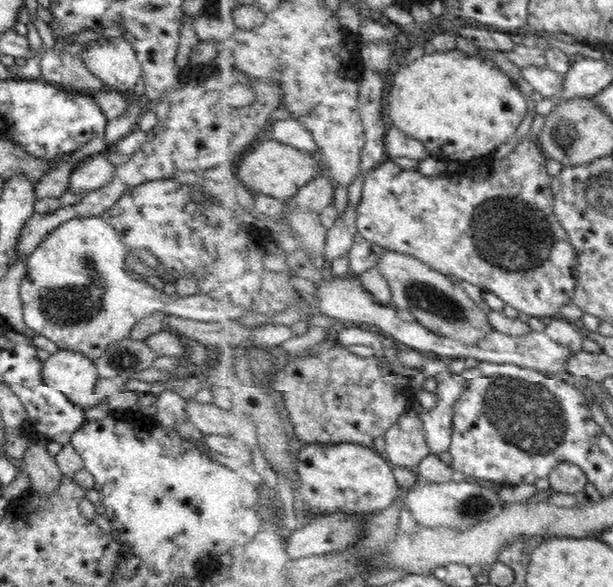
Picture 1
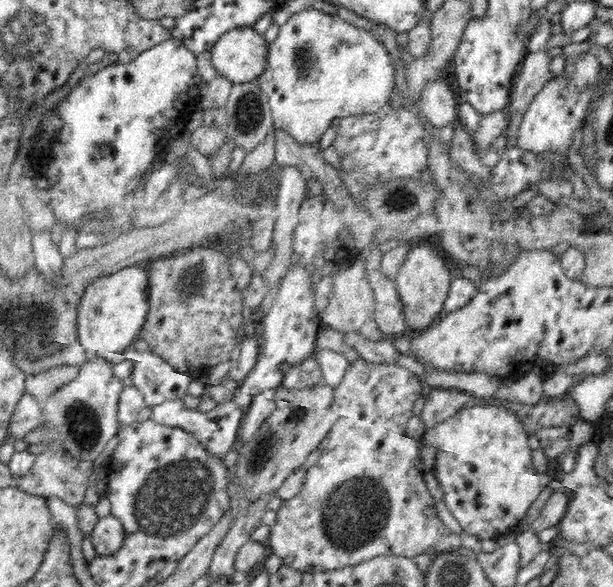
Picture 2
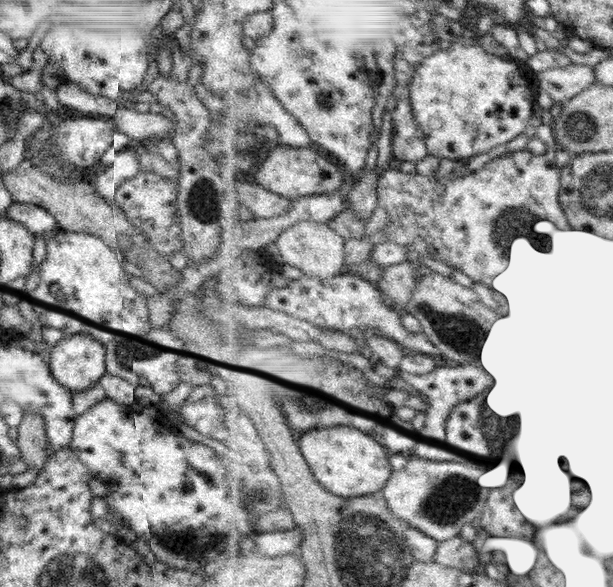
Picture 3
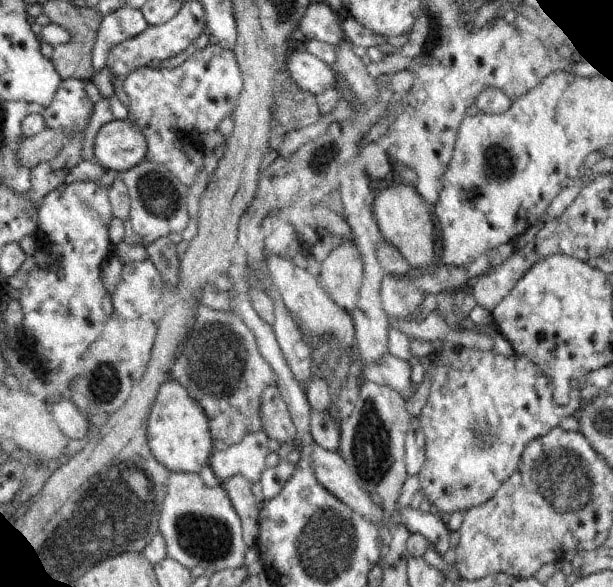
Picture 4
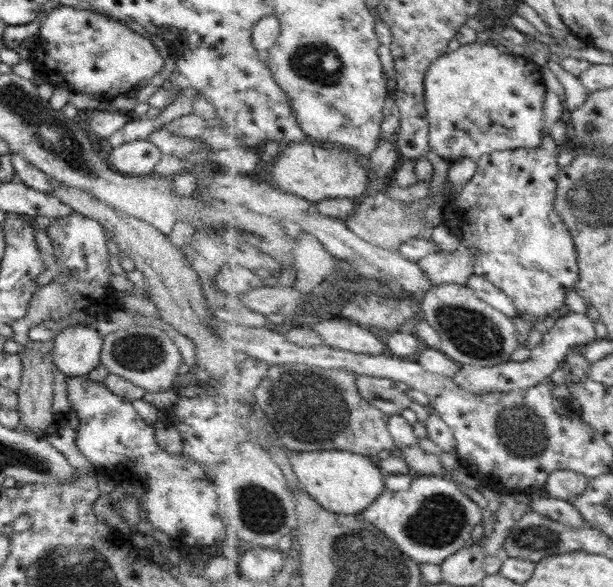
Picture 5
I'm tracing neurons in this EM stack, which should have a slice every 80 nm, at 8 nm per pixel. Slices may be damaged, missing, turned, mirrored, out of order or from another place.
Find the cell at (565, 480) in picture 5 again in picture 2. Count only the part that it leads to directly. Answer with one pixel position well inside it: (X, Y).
(108, 536)

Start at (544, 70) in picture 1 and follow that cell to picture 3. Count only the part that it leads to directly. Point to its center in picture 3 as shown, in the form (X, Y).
(564, 83)

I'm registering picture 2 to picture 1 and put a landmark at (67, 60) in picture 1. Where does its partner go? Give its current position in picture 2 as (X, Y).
(550, 78)

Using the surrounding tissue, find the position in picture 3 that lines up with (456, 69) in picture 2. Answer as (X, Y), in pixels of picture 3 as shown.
(69, 173)

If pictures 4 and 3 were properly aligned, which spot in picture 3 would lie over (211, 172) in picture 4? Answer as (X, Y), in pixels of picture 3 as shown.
(149, 303)

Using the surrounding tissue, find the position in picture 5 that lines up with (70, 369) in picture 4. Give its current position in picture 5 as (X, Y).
(228, 529)

